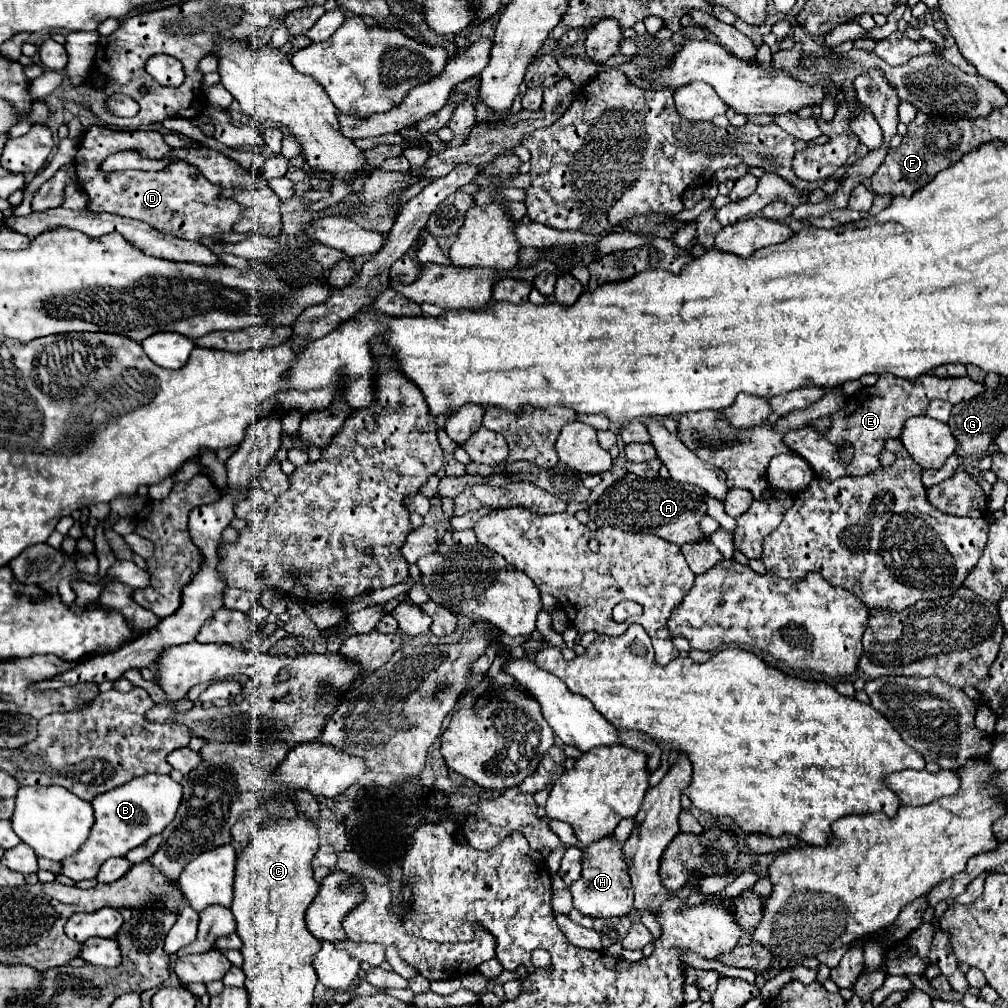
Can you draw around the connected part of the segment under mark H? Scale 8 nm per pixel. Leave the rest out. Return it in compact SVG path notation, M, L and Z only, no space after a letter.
M606 836L596 844L590 844L582 856L582 878L570 886L574 908L590 918L614 918L628 914L634 902L634 894L630 888L630 878L626 872L626 864L622 860L622 846Z

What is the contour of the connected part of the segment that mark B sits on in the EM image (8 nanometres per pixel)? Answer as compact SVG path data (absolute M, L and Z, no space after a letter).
M148 774L130 780L128 784L114 788L112 792L104 792L104 796L96 796L96 800L92 800L94 826L90 830L90 836L84 842L84 846L80 846L80 852L76 852L76 856L68 856L68 860L60 862L62 864L60 874L76 882L96 878L100 866L108 858L126 856L128 850L140 846L150 836L162 834L162 830L174 820L180 800L182 800L182 786L166 774Z

